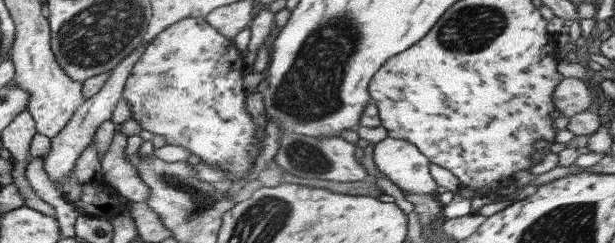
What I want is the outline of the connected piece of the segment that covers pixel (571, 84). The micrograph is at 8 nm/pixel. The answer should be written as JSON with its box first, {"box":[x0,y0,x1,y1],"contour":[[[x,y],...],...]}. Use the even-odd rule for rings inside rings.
{"box":[553,78,593,117],"contour":[[[563,78],[553,91],[554,110],[570,117],[585,112],[593,104],[591,90],[580,78]]]}

